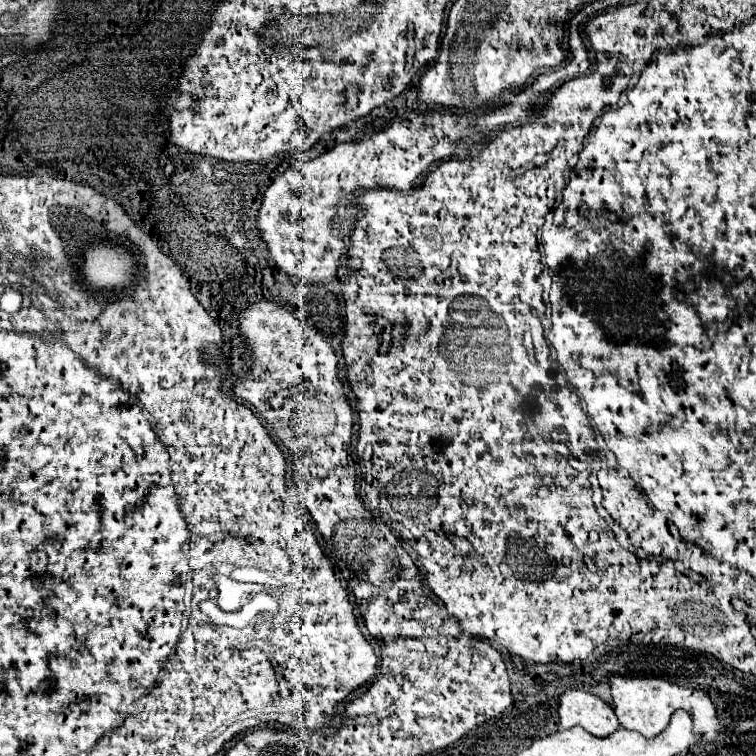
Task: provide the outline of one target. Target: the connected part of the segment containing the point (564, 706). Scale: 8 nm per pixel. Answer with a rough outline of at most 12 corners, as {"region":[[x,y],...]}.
{"region":[[583,691],[561,695],[563,729],[579,725],[595,737],[619,729],[613,707]]}

